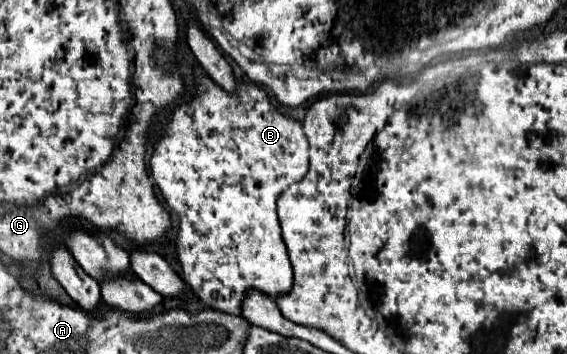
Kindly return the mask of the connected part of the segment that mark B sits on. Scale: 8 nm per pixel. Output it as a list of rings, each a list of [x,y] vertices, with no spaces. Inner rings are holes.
[[[196,69],[196,85],[198,85],[198,95],[188,101],[186,105],[178,105],[172,115],[170,121],[164,129],[164,139],[160,139],[160,143],[156,145],[156,153],[150,159],[150,175],[156,181],[156,185],[160,187],[166,203],[178,213],[180,225],[178,225],[178,237],[176,237],[176,253],[184,271],[184,281],[190,285],[190,289],[210,307],[216,311],[224,311],[230,315],[242,315],[242,303],[248,297],[248,291],[256,289],[264,295],[268,295],[270,299],[276,301],[276,297],[284,297],[290,293],[292,285],[294,285],[294,277],[292,277],[292,267],[288,261],[288,253],[286,253],[286,245],[282,241],[280,235],[280,223],[276,217],[276,201],[280,197],[280,193],[284,189],[288,189],[290,185],[298,183],[306,171],[308,171],[308,141],[302,133],[302,125],[294,119],[284,117],[282,113],[278,113],[278,109],[272,107],[268,95],[252,83],[238,83],[238,91],[236,95],[226,93],[224,89],[220,89],[202,69]]]

